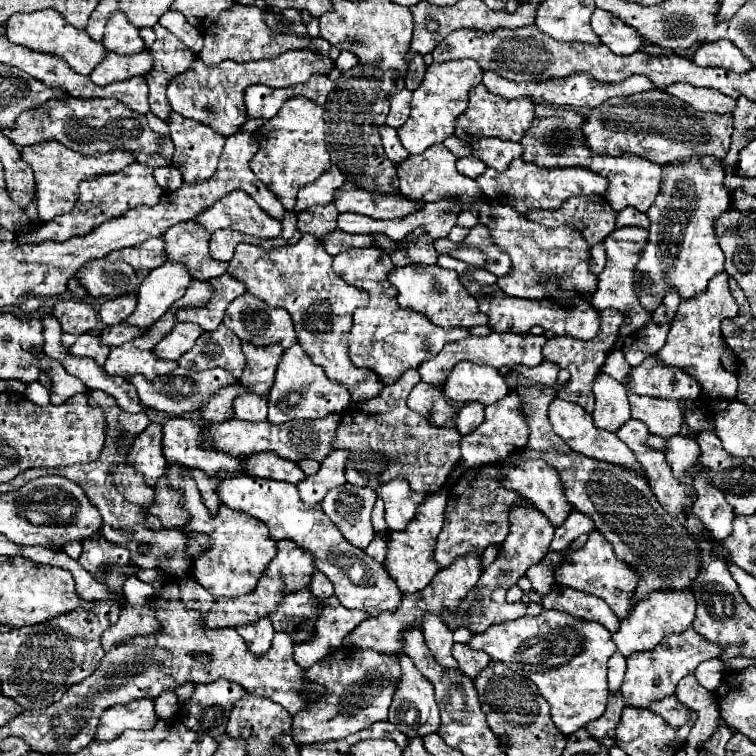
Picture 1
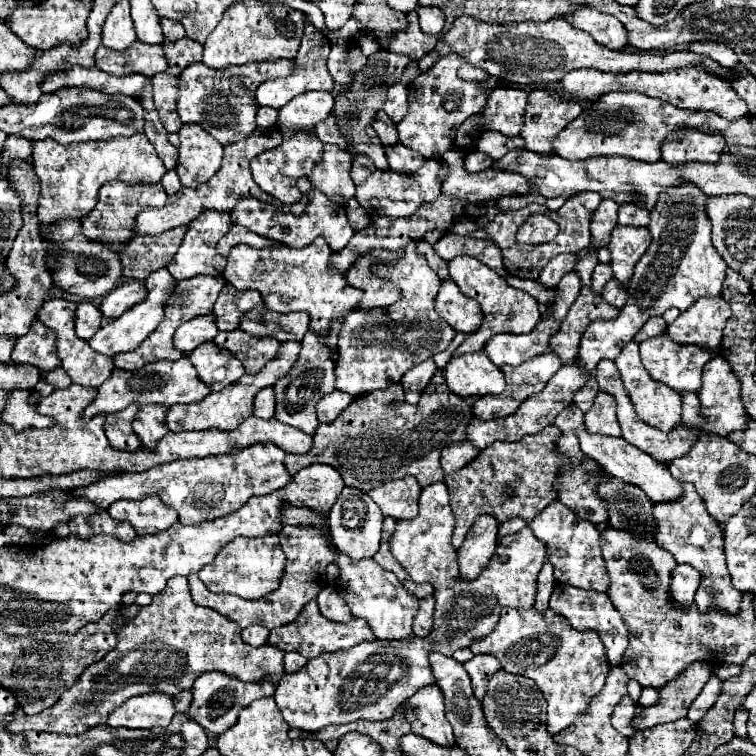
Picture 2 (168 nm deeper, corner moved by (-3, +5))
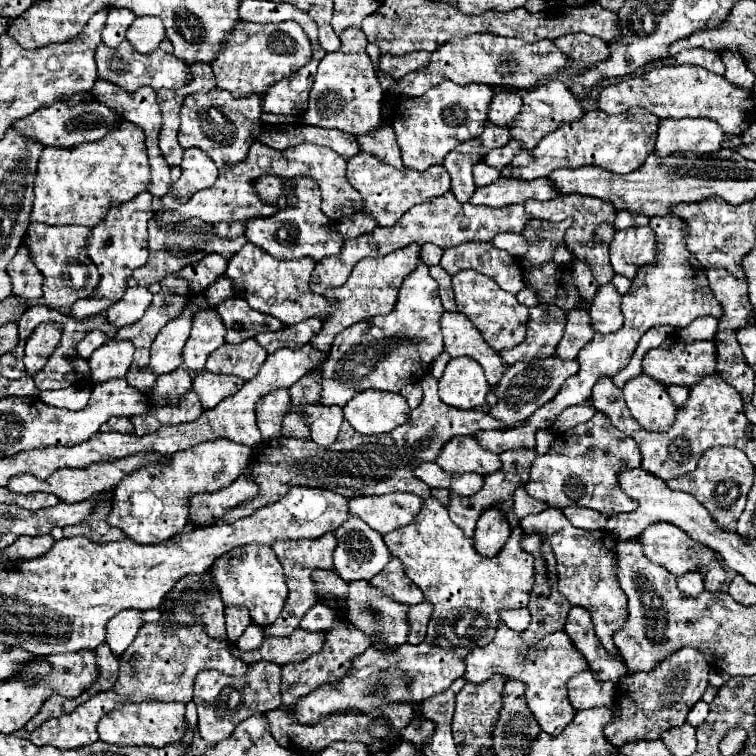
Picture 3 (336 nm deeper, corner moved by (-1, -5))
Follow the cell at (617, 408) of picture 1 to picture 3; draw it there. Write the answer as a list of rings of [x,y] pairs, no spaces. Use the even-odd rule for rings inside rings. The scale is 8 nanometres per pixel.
[[[596,410],[588,422],[558,434],[550,450],[534,460],[526,492],[552,508],[564,510],[566,506],[584,506],[610,518],[632,512],[638,506],[638,502],[626,496],[618,486],[616,472],[622,466],[640,466],[640,450],[632,438],[618,432],[618,428],[610,424],[604,412]]]

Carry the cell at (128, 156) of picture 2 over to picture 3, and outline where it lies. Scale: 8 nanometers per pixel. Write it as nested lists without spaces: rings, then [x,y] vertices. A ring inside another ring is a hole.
[[[126,120],[100,142],[74,148],[46,146],[38,160],[34,180],[34,210],[30,220],[44,224],[96,226],[114,202],[128,202],[150,186],[150,164],[144,132]]]

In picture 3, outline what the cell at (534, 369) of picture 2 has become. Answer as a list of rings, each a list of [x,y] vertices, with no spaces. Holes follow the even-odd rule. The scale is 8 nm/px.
[[[550,356],[546,360],[518,362],[514,366],[510,366],[506,370],[506,374],[502,376],[502,380],[500,380],[500,384],[496,388],[498,402],[494,406],[490,406],[488,414],[502,420],[502,424],[506,424],[506,428],[514,426],[518,422],[524,422],[534,410],[538,410],[542,404],[550,402],[558,394],[562,382],[568,376],[576,374],[576,372],[578,372],[578,362],[576,360],[566,362],[566,360],[560,360],[558,356]],[[512,372],[516,372],[516,374],[512,374]]]

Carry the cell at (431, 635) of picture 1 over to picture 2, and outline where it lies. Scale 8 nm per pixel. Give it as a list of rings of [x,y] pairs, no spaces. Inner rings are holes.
[[[426,596],[420,600],[420,608],[412,624],[416,636],[424,638],[432,630],[432,614],[434,614],[434,596]]]

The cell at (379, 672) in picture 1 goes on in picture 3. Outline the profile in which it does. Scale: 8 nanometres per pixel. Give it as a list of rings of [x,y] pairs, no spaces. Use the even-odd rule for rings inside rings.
[[[434,496],[426,498],[420,514],[412,524],[384,536],[384,542],[392,552],[392,556],[398,556],[402,560],[406,576],[424,592],[424,598],[434,606],[426,640],[416,646],[410,644],[396,646],[394,652],[378,652],[372,646],[362,656],[356,656],[350,670],[342,678],[338,678],[336,684],[322,684],[322,688],[316,688],[314,692],[302,696],[302,700],[298,700],[294,708],[290,708],[290,714],[298,720],[298,724],[318,724],[318,720],[324,720],[326,716],[334,716],[338,712],[348,710],[368,714],[380,706],[390,704],[414,706],[430,696],[436,696],[438,692],[444,692],[456,678],[464,674],[466,668],[466,664],[456,664],[456,654],[464,658],[472,652],[472,644],[474,646],[490,644],[500,622],[498,612],[504,608],[522,608],[528,604],[528,596],[534,584],[534,558],[522,548],[522,536],[524,532],[520,526],[512,528],[512,534],[504,544],[504,548],[494,558],[482,558],[474,552],[472,540],[464,538],[462,530],[450,520],[448,510]]]

